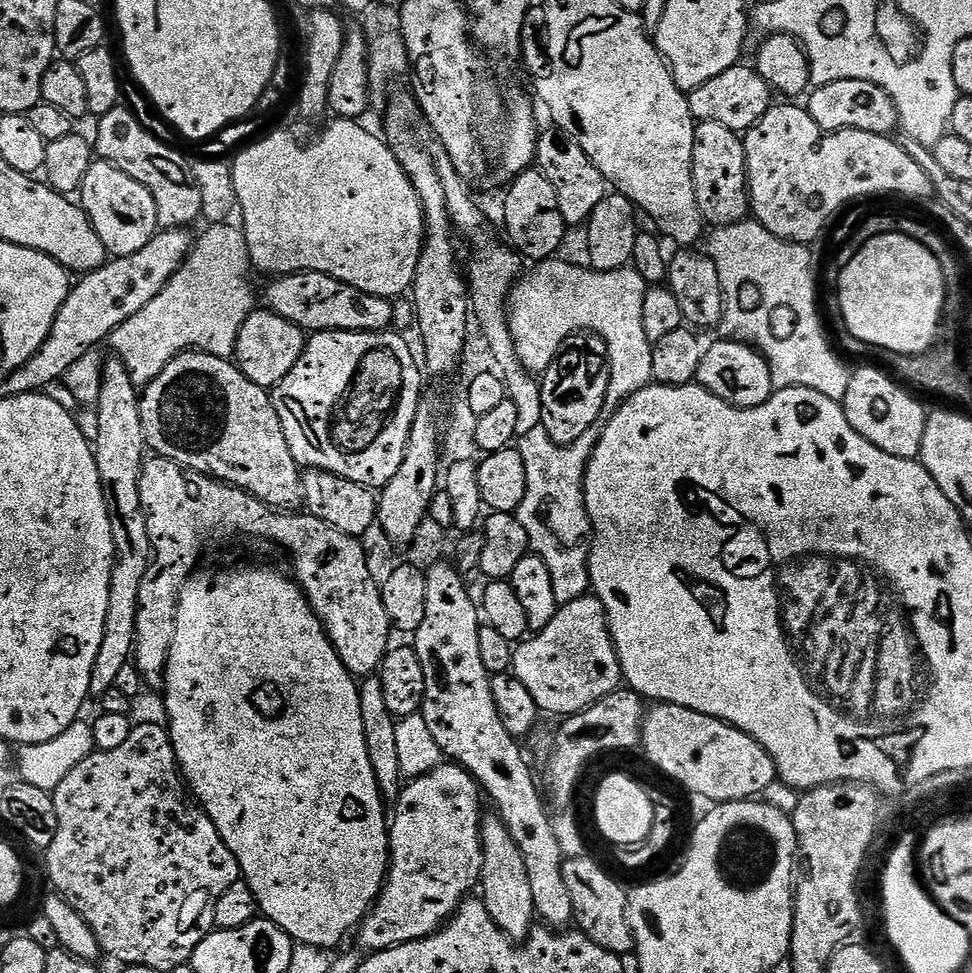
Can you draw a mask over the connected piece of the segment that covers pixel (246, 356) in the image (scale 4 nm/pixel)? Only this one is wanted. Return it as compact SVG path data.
M254 310L246 318L246 322L242 322L242 330L238 330L234 363L243 376L254 382L254 386L271 390L280 385L282 378L286 378L286 374L294 370L298 358L302 358L306 333L303 328L294 326L294 322L286 322L286 318L270 310L263 311Z

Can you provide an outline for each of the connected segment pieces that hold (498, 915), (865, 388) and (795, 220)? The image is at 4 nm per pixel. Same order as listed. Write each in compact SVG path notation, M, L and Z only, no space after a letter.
M495 814L483 817L480 825L480 845L482 846L482 870L478 885L479 895L496 925L513 942L522 942L537 919L534 897L530 891L530 877L527 876L526 866L522 863L522 850L518 850L518 842L510 838L510 830L506 830L500 817Z
M860 368L857 372L855 369L849 375L842 407L850 426L854 426L862 438L878 446L878 450L886 450L886 454L894 454L894 458L915 460L922 450L926 408L911 396L913 393L907 387L901 386L889 376L876 368Z
M782 102L768 109L767 114L760 119L754 127L743 133L744 153L746 154L746 167L748 168L748 202L750 205L751 215L756 223L761 224L766 230L770 230L770 234L774 234L780 240L790 240L794 244L811 245L811 240L816 240L820 236L820 231L824 228L824 223L839 210L843 204L848 204L851 200L860 200L863 196L884 196L887 192L897 192L900 196L932 196L934 189L930 178L926 178L926 170L922 170L922 166L918 166L918 162L914 162L914 158L910 158L910 154L906 154L903 143L897 142L892 136L879 136L878 134L870 134L866 130L858 130L857 128L840 128L837 132L824 132L818 126L818 122L814 122L814 118L810 118L807 107L800 108L796 102Z

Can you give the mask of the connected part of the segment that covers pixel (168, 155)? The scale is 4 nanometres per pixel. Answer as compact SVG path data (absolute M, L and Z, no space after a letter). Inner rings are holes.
M118 106L114 110L110 110L110 114L99 117L97 124L100 125L97 126L96 138L94 137L95 155L101 160L118 166L118 170L122 170L122 174L130 174L130 178L134 178L134 182L142 182L142 186L146 186L146 190L150 190L156 203L156 222L161 229L187 229L188 224L201 219L200 211L202 210L202 194L198 194L198 186L192 177L189 161L184 161L182 153L175 152L168 144L163 144L154 133L147 132L140 125L139 118L130 109L124 107Z

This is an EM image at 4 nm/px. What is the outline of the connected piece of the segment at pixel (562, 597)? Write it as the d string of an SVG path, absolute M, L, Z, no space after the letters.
M596 428L586 430L578 442L567 446L549 447L549 452L536 452L526 446L520 448L522 462L526 462L526 498L522 498L522 506L514 515L522 522L528 535L529 549L546 562L550 569L550 579L554 586L554 598L557 605L569 604L578 598L589 595L588 552L592 548L592 519L588 517L584 501L584 472L592 457L596 443L600 441L600 432Z

